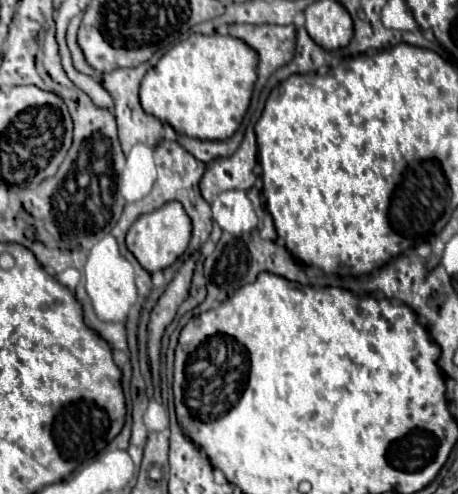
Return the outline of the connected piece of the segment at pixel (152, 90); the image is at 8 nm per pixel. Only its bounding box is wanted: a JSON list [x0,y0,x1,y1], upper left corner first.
[140,33,256,139]

